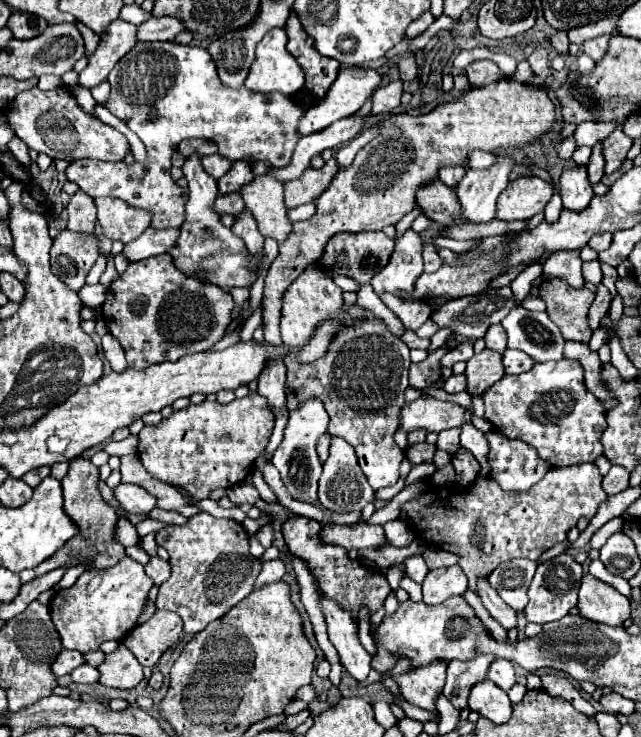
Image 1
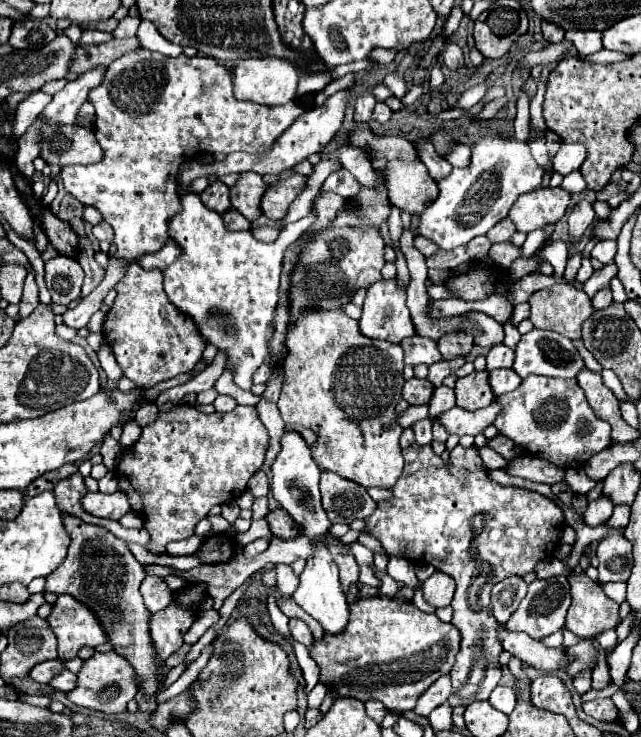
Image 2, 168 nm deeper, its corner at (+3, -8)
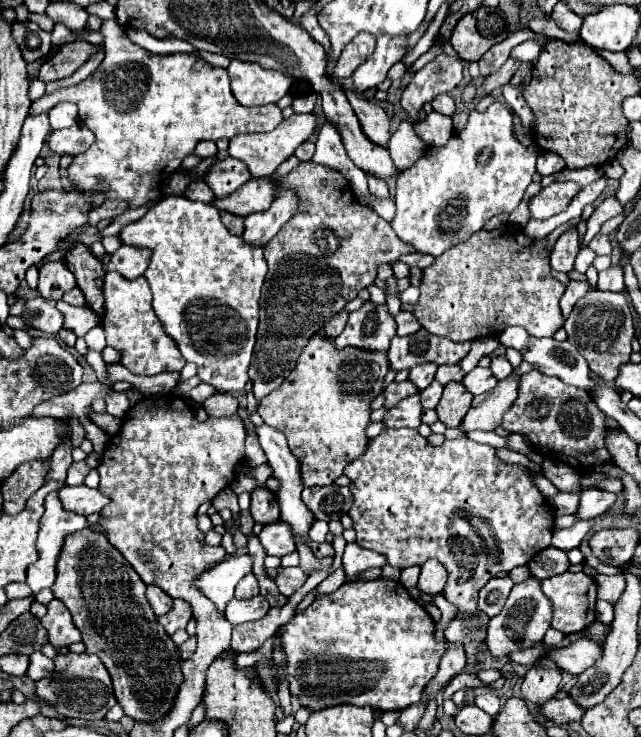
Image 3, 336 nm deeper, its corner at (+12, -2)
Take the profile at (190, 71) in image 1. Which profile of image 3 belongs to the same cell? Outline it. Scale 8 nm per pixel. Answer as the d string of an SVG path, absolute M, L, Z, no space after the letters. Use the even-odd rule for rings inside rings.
M104 20L100 32L106 36L104 42L106 58L98 66L100 70L96 70L76 86L68 86L52 94L44 94L30 108L30 116L36 116L38 112L42 114L44 110L50 110L58 102L72 102L78 106L78 116L94 132L96 142L88 152L74 158L74 162L68 168L68 174L70 180L80 184L82 188L96 186L98 178L110 184L104 196L96 196L94 208L100 206L104 200L114 200L114 198L128 200L130 208L138 208L148 202L154 202L156 198L160 198L160 186L166 180L164 174L176 172L184 156L188 156L200 140L216 142L220 138L230 140L238 134L270 132L282 122L282 112L276 104L258 106L258 108L240 106L230 92L228 72L224 68L216 68L204 62L200 56L194 54L168 54L168 56L152 54L150 56L150 52L144 50L142 46L134 44L128 38L122 38L124 30L114 20Z

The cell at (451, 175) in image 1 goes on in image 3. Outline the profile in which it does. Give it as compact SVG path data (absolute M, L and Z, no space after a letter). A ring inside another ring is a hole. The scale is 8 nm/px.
M442 52L432 62L428 62L420 72L414 74L412 82L402 92L402 108L416 120L418 110L426 102L432 102L442 92L450 92L460 82L462 60Z

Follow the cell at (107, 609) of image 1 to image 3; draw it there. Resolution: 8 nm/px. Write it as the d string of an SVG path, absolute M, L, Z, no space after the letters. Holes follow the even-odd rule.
M52 600L48 604L48 612L42 618L42 626L48 630L50 636L50 644L54 648L60 646L70 646L72 642L80 642L80 630L72 624L72 614L68 612L68 608L60 602L60 600Z

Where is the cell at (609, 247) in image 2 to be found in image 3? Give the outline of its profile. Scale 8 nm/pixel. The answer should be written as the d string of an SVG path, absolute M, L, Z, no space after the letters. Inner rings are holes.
M596 234L594 240L590 242L590 248L596 252L596 254L612 254L612 242L606 234Z

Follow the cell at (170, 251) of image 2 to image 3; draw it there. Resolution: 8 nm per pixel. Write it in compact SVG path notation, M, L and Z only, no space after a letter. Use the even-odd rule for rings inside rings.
M120 246L110 256L110 262L108 262L106 270L116 270L126 280L134 280L134 278L138 278L138 276L144 274L146 266L148 266L148 252L144 252L142 248Z

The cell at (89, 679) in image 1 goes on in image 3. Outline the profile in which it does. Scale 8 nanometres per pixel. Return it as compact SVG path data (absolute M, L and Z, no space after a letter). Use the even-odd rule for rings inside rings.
M34 652L30 654L30 666L26 670L26 676L30 676L32 680L40 680L44 676L52 676L52 660L46 658L42 652Z

